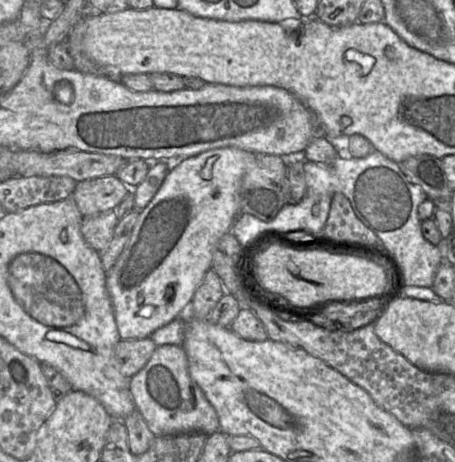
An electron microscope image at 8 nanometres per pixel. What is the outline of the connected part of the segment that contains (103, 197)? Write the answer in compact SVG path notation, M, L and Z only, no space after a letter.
M116 175L78 182L72 194L83 217L115 210L130 189Z

